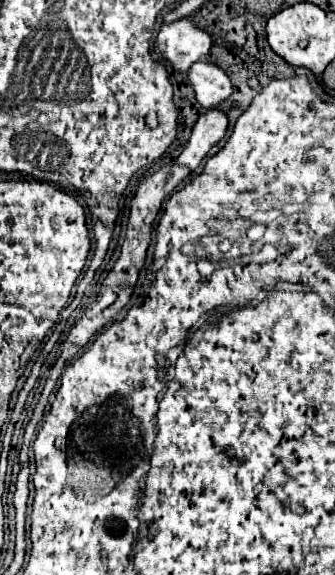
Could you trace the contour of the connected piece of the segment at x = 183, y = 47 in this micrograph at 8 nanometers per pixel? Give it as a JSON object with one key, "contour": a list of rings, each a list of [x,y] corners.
{"contour":[[[190,17],[162,25],[154,51],[172,63],[176,71],[188,71],[192,63],[204,59],[212,47],[212,35],[200,29]]]}

